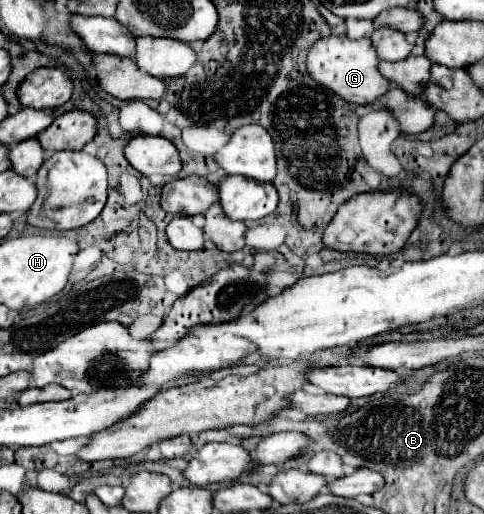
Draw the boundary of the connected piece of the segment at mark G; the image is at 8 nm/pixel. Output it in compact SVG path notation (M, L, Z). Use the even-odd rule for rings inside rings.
M347 35L319 39L307 57L307 71L317 83L357 105L371 105L389 91L389 79L379 73L379 57L367 37L359 41L353 41Z

